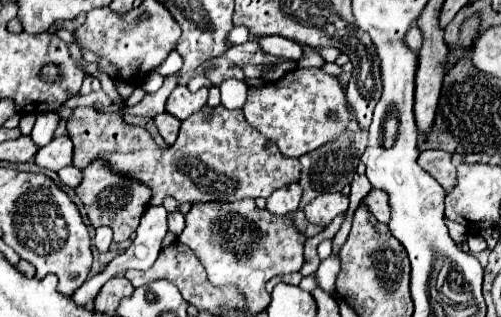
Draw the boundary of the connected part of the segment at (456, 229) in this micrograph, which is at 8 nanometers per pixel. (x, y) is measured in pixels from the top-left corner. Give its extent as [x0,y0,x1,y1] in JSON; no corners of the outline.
[447,220,467,244]

